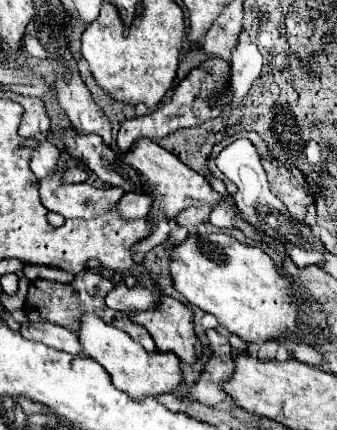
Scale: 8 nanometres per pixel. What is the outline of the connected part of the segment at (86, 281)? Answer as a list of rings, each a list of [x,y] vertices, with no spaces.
[[[82,271],[74,277],[72,283],[56,283],[56,281],[46,281],[46,279],[36,279],[30,283],[28,287],[28,295],[26,295],[26,303],[24,303],[24,311],[26,313],[36,313],[42,321],[48,321],[48,323],[56,323],[56,325],[62,325],[70,331],[78,331],[78,317],[84,315],[84,313],[96,313],[100,319],[104,319],[106,323],[126,331],[132,339],[136,339],[136,343],[140,343],[146,351],[156,351],[156,345],[150,337],[150,333],[140,327],[140,325],[134,325],[126,313],[120,313],[120,311],[112,311],[104,305],[104,297],[106,293],[114,287],[114,283],[110,279],[104,279],[100,277],[98,273],[92,273],[92,271]]]

